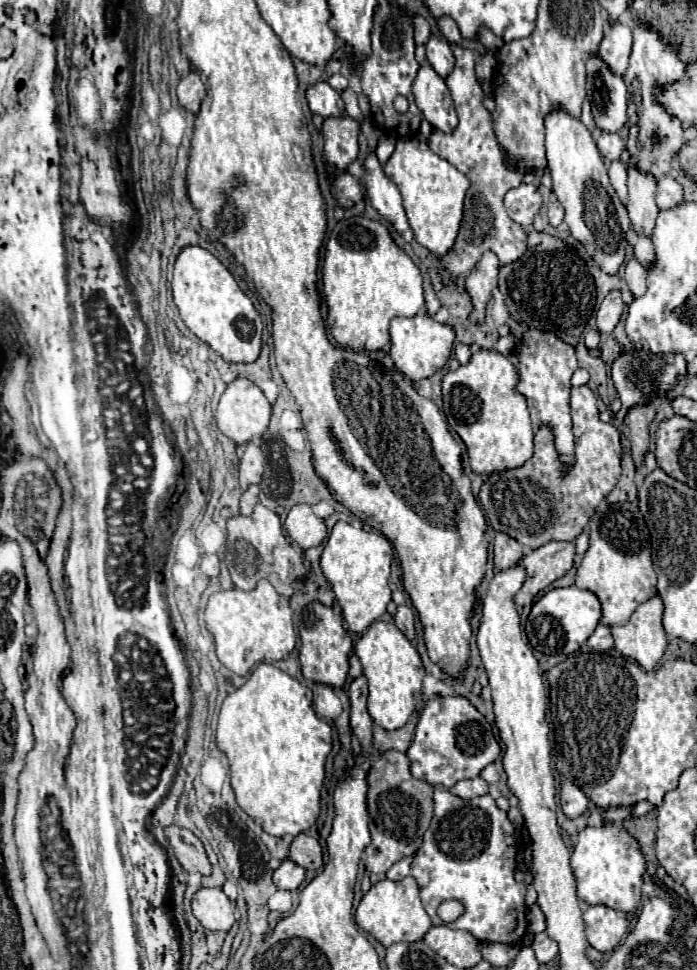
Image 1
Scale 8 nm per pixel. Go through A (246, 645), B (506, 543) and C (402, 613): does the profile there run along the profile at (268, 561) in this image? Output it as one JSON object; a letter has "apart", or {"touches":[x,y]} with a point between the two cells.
{"A":{"touches":[270,584]},"B":"apart","C":"apart"}

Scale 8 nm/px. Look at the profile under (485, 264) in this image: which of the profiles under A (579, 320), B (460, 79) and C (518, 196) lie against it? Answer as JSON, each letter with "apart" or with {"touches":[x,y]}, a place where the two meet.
{"A":{"touches":[497,277]},"B":{"touches":[481,258]},"C":"apart"}

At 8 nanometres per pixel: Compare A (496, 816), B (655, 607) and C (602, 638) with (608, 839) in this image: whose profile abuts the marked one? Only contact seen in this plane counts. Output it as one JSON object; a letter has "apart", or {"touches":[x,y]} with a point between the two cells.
{"A":"apart","B":"apart","C":"apart"}

